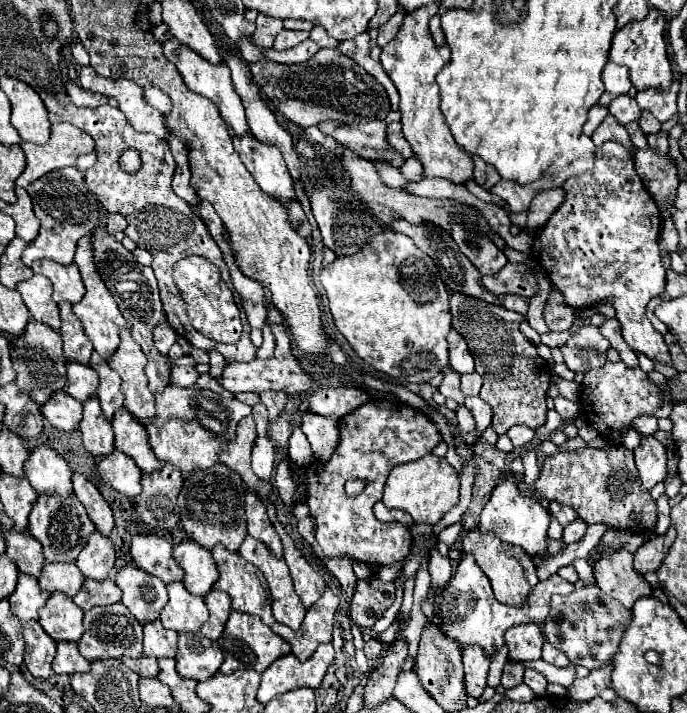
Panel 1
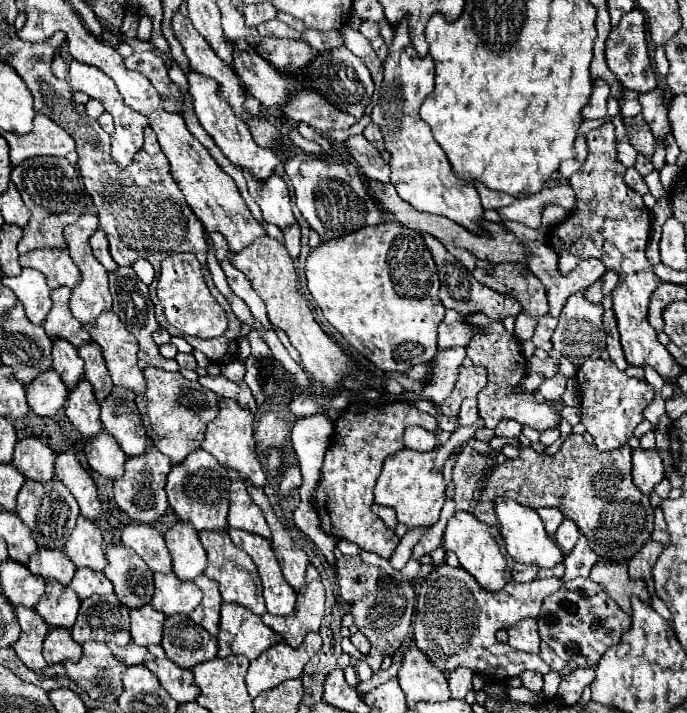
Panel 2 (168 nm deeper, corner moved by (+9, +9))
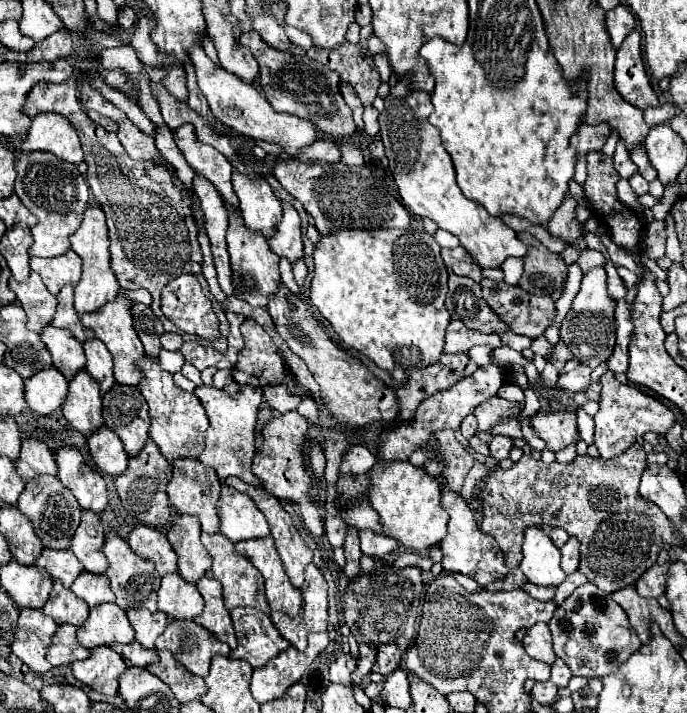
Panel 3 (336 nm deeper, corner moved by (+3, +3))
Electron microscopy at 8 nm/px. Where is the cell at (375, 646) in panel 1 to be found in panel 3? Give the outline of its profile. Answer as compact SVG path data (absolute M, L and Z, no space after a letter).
M360 645L360 659L358 659L358 667L352 673L352 683L360 685L364 681L364 677L370 673L374 665L374 649L370 649L368 645Z

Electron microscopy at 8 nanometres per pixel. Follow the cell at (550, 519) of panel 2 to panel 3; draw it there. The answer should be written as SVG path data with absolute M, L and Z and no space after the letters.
M544 527L542 529L552 541L554 541L554 545L556 547L562 547L566 541L568 541L568 533L564 531L564 529L554 529L554 527Z

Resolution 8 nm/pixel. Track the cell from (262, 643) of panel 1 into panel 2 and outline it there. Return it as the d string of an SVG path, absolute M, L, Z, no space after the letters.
M222 603L218 633L218 657L244 655L250 661L262 651L282 641L282 637L266 627L258 615L236 603Z

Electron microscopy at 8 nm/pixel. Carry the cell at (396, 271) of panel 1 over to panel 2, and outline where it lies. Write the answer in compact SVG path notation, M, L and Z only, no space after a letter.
M386 221L374 227L358 229L340 239L324 241L306 259L306 279L308 289L328 323L334 325L358 353L382 371L406 373L410 367L434 359L438 351L436 327L444 319L446 309L438 299L440 283L436 265L420 233L400 227L396 221Z

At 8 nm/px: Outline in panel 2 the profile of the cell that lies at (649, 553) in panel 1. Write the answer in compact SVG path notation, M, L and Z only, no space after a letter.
M646 541L642 545L642 549L628 561L628 569L630 569L630 577L632 579L650 579L652 577L652 567L658 559L658 555L662 553L664 545L658 541Z

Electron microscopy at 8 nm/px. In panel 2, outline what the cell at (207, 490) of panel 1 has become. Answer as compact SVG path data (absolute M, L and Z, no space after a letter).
M204 449L190 453L182 463L174 465L168 473L166 493L168 503L174 509L176 517L184 523L192 523L196 531L212 531L212 529L228 529L228 491L230 491L230 473L224 465L220 465L214 455Z

